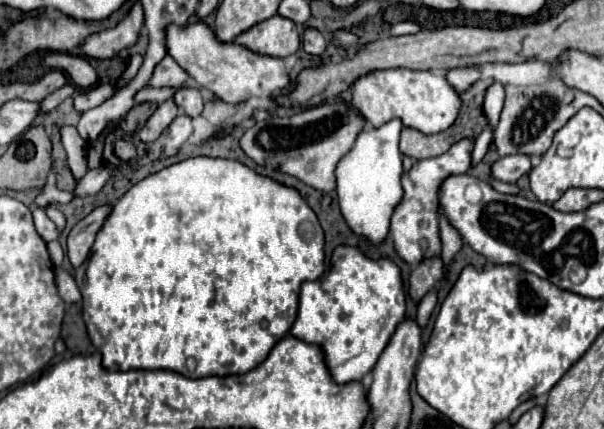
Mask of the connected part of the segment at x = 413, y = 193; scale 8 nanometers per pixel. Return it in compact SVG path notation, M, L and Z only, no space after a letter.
M463 138L455 142L445 154L437 158L425 158L417 160L411 170L405 170L401 176L403 186L403 198L393 210L391 218L391 236L397 254L407 262L419 262L425 256L437 256L441 252L441 238L439 238L439 222L437 222L437 210L439 210L438 190L440 181L453 174L465 174L471 168L471 152L473 152L475 140Z

